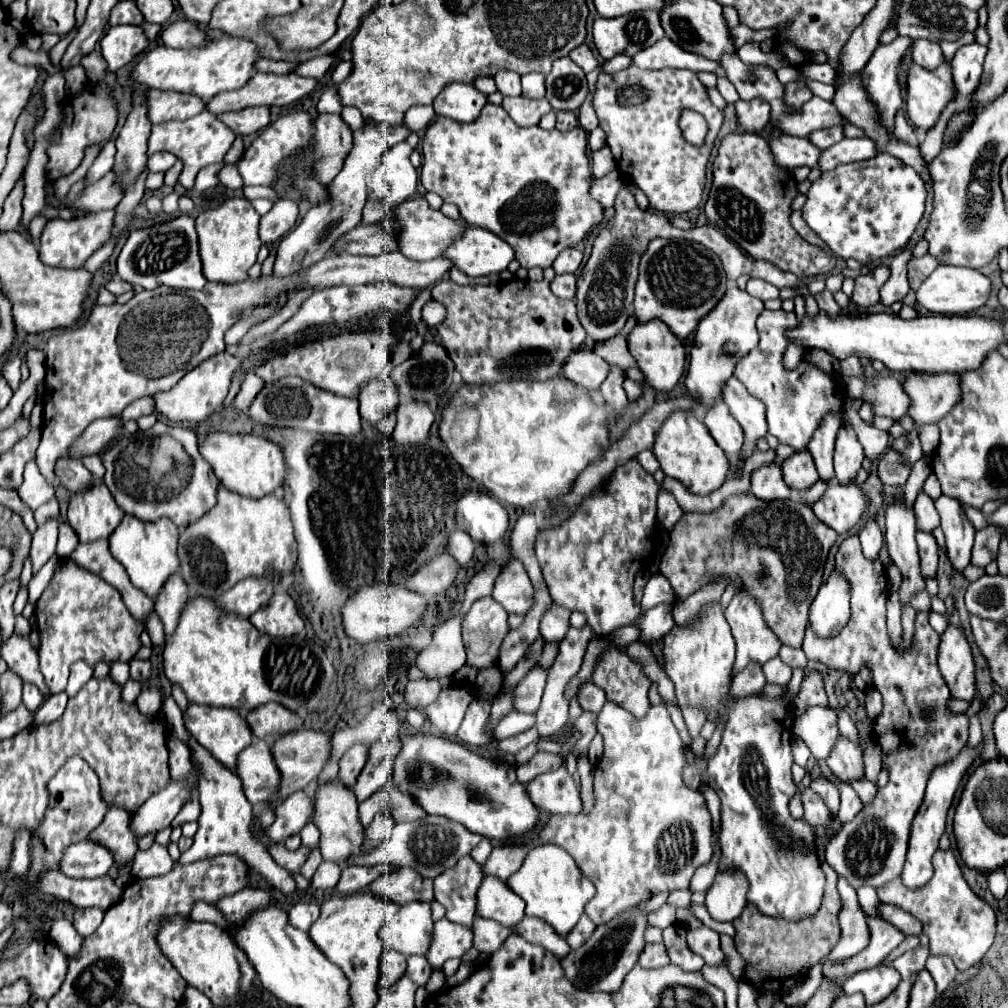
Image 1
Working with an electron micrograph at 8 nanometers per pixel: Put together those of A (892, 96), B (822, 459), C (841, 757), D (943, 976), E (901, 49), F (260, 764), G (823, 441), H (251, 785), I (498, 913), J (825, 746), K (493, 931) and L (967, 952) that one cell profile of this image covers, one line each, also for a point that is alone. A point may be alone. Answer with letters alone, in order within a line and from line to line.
A E
B G
C
D
F H
I
J
K
L

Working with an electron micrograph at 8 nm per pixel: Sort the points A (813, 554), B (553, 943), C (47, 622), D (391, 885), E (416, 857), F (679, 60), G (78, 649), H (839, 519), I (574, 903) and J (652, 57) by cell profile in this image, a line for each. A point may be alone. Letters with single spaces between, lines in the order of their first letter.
A
B
C G
D
E
F J
H
I

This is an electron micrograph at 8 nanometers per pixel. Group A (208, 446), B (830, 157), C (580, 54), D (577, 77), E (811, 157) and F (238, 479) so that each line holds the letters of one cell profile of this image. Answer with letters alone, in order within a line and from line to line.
A F
B
C
D
E

